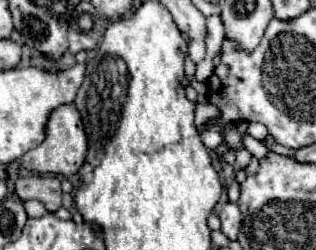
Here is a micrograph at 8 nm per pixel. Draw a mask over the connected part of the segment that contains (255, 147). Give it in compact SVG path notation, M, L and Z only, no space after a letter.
M248 133L242 137L242 143L244 143L244 147L246 147L256 159L262 159L264 153L268 153L268 149L264 147L264 143L262 143L262 141L256 141L256 139L250 137Z

